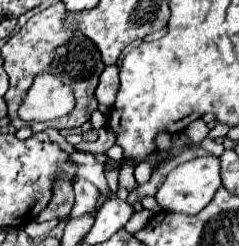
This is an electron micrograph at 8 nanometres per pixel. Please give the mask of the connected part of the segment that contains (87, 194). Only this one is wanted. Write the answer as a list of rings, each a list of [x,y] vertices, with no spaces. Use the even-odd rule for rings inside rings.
[[[76,179],[74,193],[76,193],[76,203],[72,207],[70,219],[78,219],[82,215],[96,217],[98,215],[98,197],[100,197],[98,189],[86,179]]]

